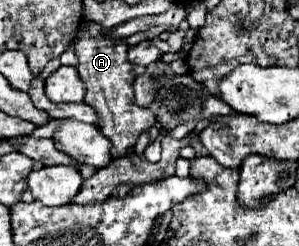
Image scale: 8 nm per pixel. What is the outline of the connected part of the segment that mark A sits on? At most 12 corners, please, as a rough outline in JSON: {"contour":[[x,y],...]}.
{"contour":[[90,22],[74,44],[84,102],[112,142],[130,154],[156,126],[136,106],[130,46]]}

